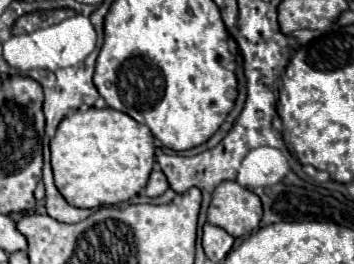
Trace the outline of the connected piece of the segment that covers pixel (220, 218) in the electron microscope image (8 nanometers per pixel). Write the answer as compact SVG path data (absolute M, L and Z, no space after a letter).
M225 181L213 191L207 221L225 229L231 237L243 237L257 229L263 209L255 193L235 181Z

